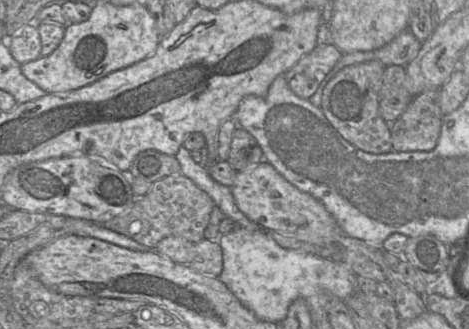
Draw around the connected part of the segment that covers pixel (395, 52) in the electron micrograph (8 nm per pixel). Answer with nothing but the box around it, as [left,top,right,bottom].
[325,29,422,78]

